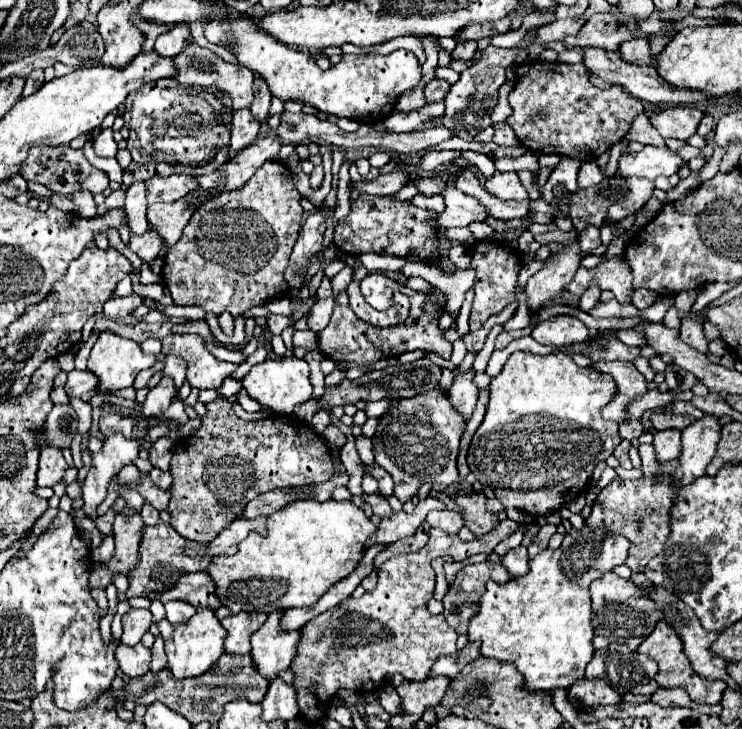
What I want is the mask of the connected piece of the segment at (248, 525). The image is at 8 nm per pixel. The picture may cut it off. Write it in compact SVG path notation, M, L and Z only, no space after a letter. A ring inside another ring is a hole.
M237 518L229 528L225 528L211 544L207 550L213 550L213 556L231 556L237 552L237 544L247 538L249 532L259 532L267 534L267 518Z

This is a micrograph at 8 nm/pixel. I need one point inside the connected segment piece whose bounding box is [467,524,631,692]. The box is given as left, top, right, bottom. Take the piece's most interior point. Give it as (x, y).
(541, 622)

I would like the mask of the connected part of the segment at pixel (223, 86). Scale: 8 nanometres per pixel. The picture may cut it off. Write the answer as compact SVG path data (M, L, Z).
M189 44L185 46L175 58L175 74L171 76L173 80L177 80L179 84L183 86L193 86L193 84L199 84L199 86L205 86L205 88L213 88L225 96L231 98L233 102L233 110L239 110L239 108L247 108L253 100L253 90L251 90L251 70L245 68L245 66L237 66L237 64L231 64L231 62L225 62L221 56L217 56L213 50L209 48L201 48L197 44Z

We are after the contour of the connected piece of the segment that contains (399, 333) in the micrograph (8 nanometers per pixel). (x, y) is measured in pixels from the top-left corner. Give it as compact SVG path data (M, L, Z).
M400 283L397 286L397 291L403 292L411 301L411 314L403 324L389 326L389 328L373 326L369 322L357 320L357 316L353 314L353 310L349 306L335 306L329 326L317 334L321 354L327 356L329 360L333 360L341 370L363 368L365 372L371 372L373 364L381 358L399 356L399 354L407 351L421 349L425 351L425 356L433 363L453 371L456 366L450 362L451 342L443 338L443 330L437 326L441 312L427 312L423 308L427 302L425 292L415 292L415 290L411 290L411 288Z

